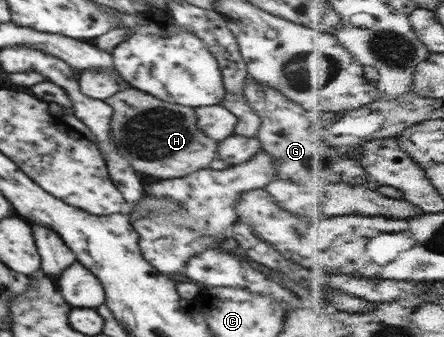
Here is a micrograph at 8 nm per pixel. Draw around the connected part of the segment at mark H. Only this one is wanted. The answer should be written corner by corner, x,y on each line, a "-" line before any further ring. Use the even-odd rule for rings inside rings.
125,88
116,95
109,97
106,103
113,108
111,118
110,141
116,147
116,152
121,158
127,159
133,170
138,174
162,179
186,176
194,171
205,169
209,164
218,159
218,143
209,135
201,132
197,126
197,114
191,107
166,103
135,88

